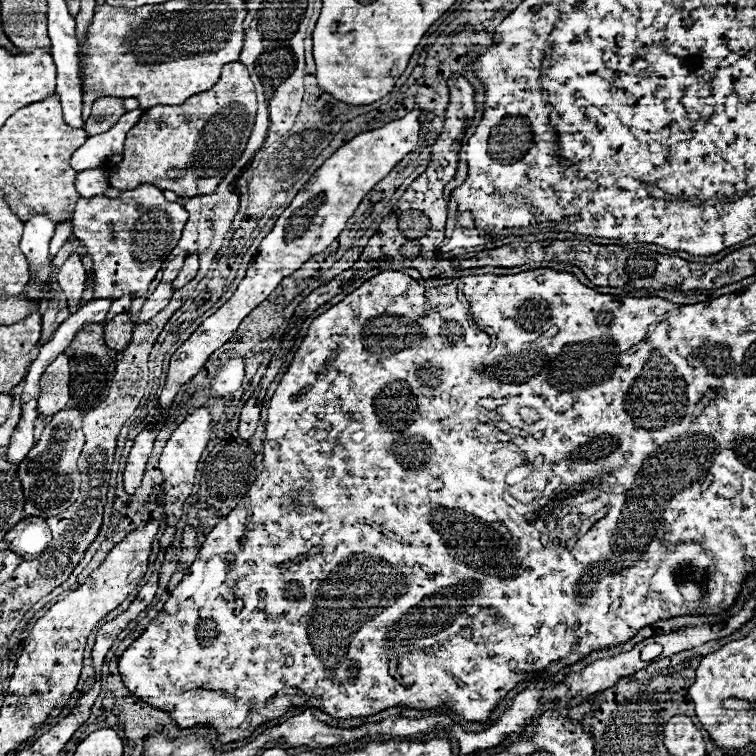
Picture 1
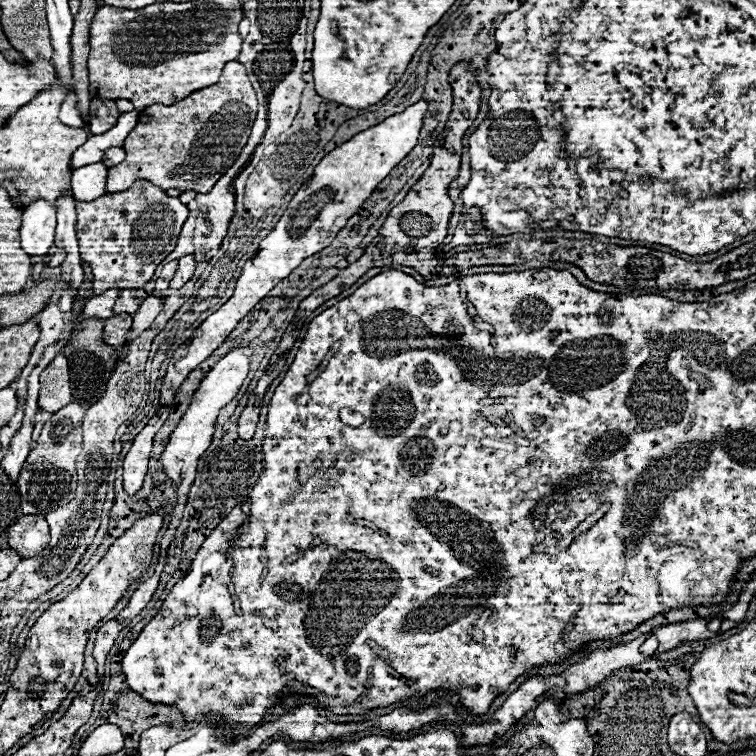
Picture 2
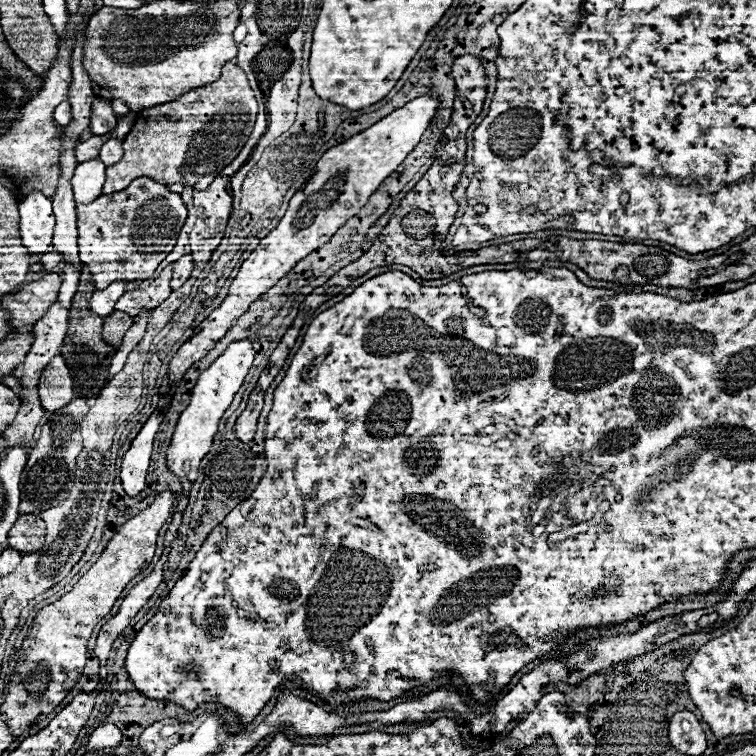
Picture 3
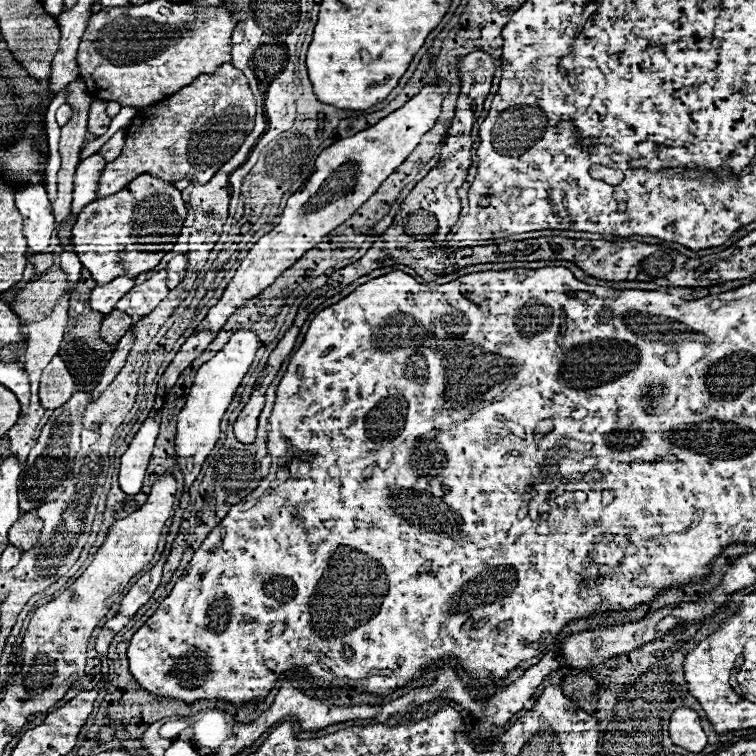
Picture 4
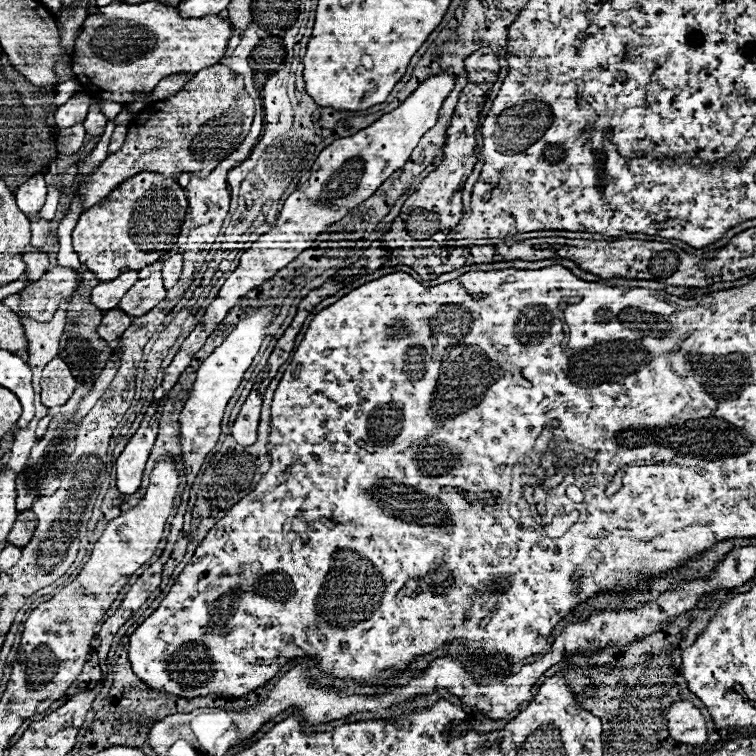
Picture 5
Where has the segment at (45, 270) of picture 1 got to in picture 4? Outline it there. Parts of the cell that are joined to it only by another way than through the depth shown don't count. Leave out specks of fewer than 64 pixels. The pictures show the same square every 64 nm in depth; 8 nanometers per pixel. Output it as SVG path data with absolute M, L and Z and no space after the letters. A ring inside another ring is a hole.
M30 184L26 188L18 188L16 206L24 216L24 234L30 252L44 252L50 246L50 238L54 232L54 216L50 214L44 184Z

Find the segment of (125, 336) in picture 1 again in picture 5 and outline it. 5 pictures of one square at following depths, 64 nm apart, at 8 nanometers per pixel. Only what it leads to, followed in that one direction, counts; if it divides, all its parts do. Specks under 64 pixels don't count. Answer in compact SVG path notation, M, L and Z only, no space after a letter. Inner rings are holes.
M118 308L108 310L102 316L102 324L98 326L98 334L100 334L102 340L114 342L114 340L118 340L122 336L122 332L130 326L130 322L132 322L130 316L124 314L122 310L118 310Z

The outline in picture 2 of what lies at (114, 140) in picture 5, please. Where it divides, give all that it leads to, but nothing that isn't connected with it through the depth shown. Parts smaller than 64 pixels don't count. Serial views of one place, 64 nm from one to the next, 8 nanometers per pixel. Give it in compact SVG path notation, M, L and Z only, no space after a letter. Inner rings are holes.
M112 146L112 148L108 148L108 150L104 152L104 158L102 158L102 162L104 162L106 168L112 168L112 166L120 164L122 160L124 160L124 150L122 150L120 146Z

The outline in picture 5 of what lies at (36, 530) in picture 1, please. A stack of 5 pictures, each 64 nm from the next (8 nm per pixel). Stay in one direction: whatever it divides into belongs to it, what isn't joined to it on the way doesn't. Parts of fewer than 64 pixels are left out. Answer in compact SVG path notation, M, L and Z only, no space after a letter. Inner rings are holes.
M32 510L20 512L14 526L12 526L12 530L10 530L10 534L8 534L8 542L16 544L20 548L26 546L30 542L30 538L32 538L34 530L36 530L36 524L38 522L36 522L36 516L34 516Z

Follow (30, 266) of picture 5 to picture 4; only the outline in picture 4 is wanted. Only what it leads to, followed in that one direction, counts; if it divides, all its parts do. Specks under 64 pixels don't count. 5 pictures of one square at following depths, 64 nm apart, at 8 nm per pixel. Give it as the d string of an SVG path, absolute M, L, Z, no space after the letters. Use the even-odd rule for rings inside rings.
M32 254L32 256L28 256L28 262L34 266L36 274L40 276L40 274L44 274L44 272L50 270L54 258L52 258L52 254Z

